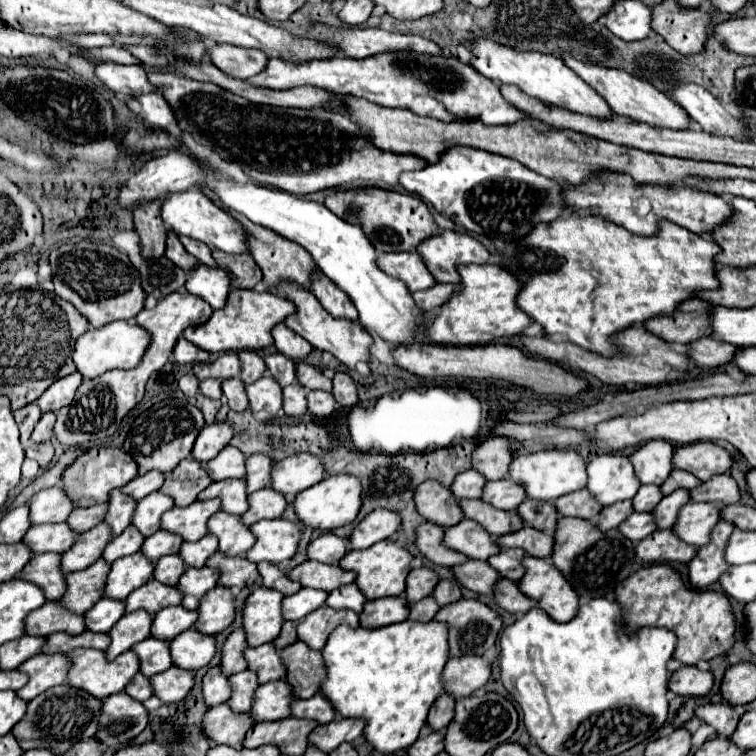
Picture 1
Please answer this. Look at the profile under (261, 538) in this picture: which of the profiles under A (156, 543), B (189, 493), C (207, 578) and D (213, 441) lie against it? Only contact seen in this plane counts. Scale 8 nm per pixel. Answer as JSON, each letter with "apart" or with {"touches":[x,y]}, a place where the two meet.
{"A":"apart","B":"apart","C":"apart","D":"apart"}

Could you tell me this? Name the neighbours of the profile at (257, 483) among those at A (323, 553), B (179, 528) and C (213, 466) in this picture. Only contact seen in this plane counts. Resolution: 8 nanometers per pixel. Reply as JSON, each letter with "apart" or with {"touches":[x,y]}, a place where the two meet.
{"A":"apart","B":"apart","C":{"touches":[244,468]}}

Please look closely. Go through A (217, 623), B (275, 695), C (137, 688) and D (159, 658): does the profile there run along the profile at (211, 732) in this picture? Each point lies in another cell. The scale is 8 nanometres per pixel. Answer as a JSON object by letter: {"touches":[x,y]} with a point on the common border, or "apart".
{"A":"apart","B":{"touches":[251,718]},"C":"apart","D":"apart"}

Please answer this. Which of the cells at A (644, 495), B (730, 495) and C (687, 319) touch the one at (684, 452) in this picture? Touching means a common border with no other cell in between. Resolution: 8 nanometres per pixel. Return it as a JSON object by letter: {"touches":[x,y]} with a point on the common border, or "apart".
{"A":"apart","B":{"touches":[714,475]},"C":"apart"}

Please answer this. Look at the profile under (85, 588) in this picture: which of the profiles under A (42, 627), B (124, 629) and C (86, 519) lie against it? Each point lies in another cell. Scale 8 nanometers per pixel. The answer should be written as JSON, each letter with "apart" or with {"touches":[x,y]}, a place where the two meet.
{"A":{"touches":[68,609]},"B":"apart","C":"apart"}

